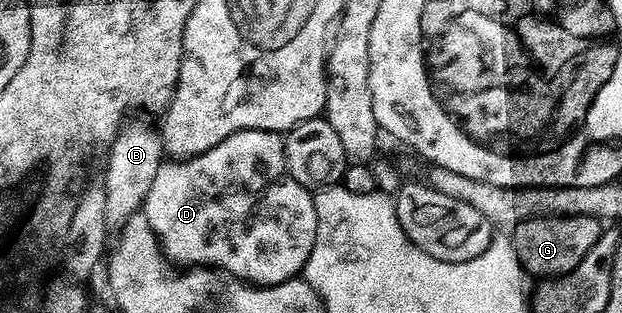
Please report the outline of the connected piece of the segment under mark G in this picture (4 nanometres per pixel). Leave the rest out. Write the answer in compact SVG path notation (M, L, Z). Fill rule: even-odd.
M541 216L513 225L512 239L518 261L534 278L562 276L571 272L579 262L596 246L602 237L603 225L591 216Z

